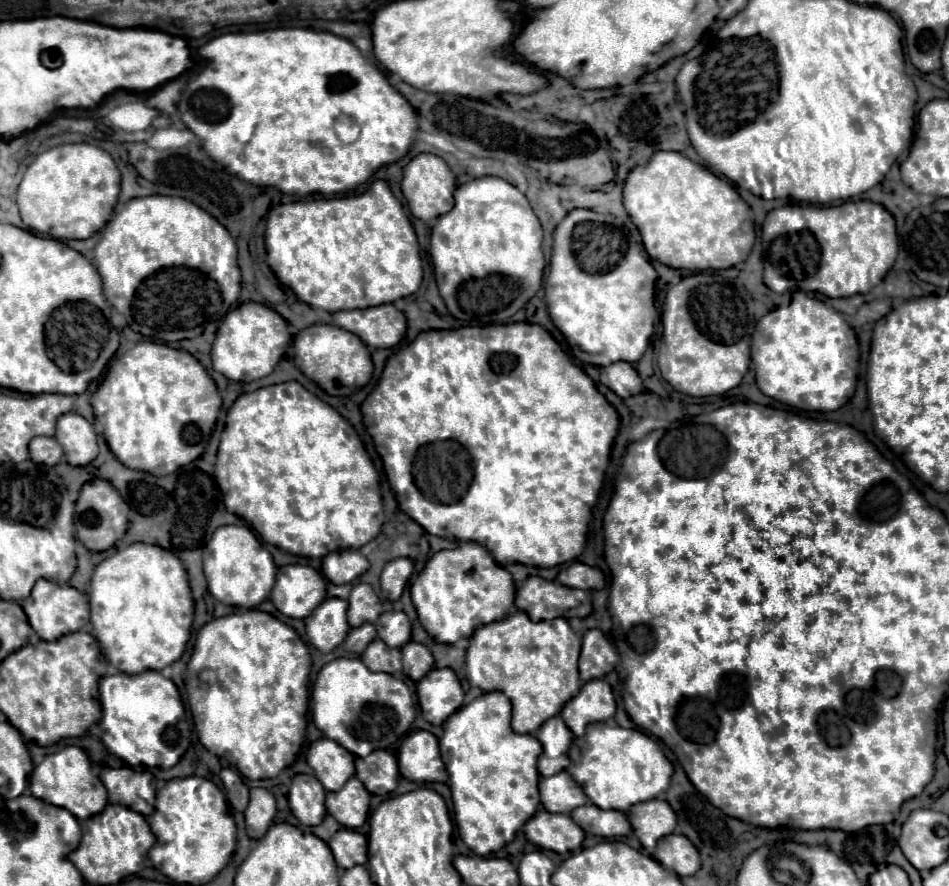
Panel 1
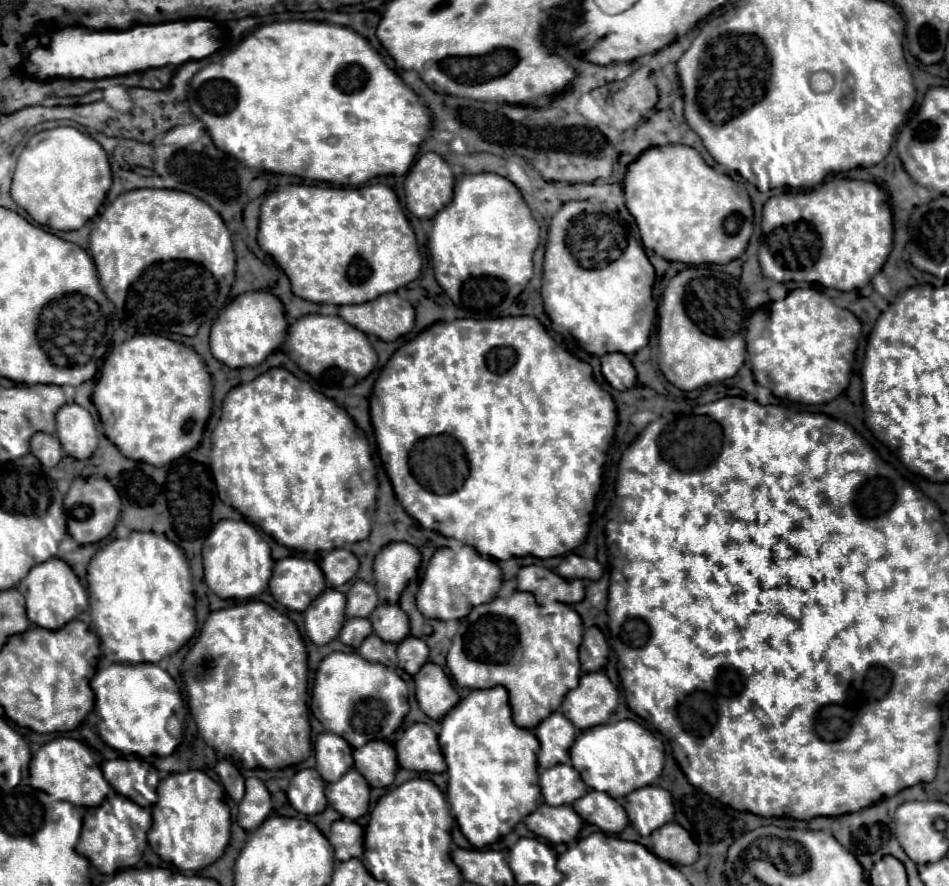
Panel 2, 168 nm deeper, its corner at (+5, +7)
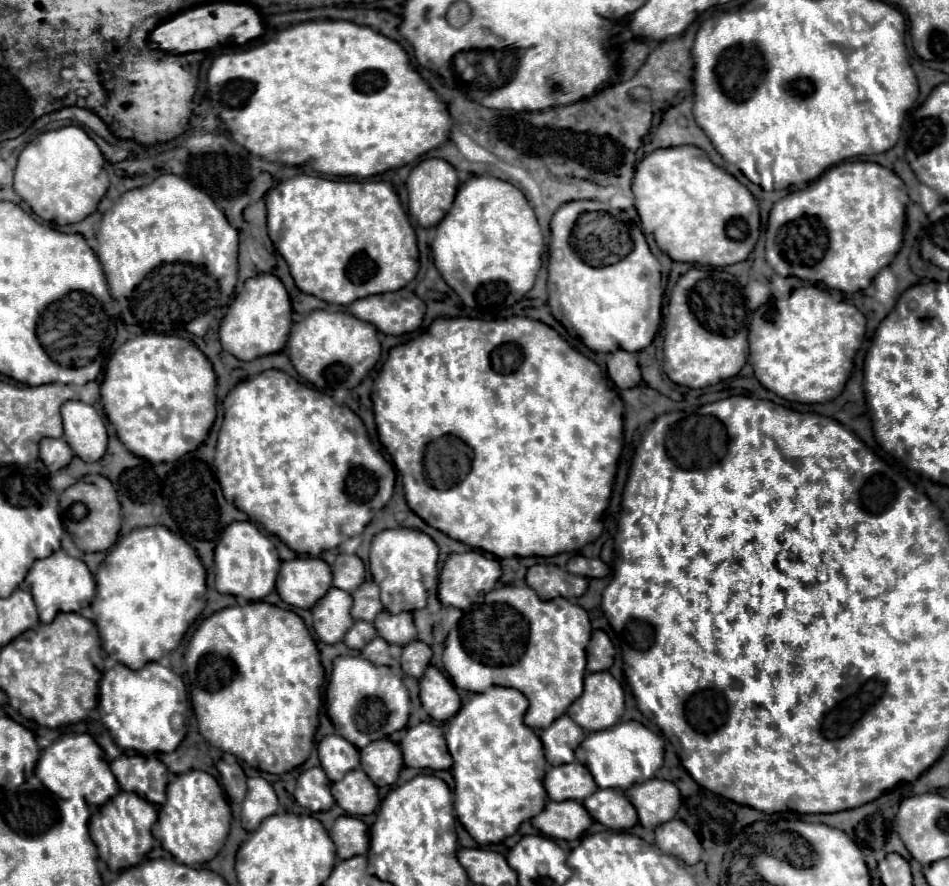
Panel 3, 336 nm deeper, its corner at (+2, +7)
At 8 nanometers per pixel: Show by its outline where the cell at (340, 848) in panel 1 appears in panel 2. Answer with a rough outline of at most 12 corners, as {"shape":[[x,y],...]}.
{"shape":[[334,821],[328,839],[338,861],[362,857],[364,829]]}

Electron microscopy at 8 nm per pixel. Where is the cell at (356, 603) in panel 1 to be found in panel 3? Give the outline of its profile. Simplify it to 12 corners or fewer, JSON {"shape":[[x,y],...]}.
{"shape":[[375,581],[353,591],[353,619],[373,621],[383,609]]}

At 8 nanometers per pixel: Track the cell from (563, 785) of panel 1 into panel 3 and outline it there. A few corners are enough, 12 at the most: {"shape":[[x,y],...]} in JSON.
{"shape":[[575,761],[549,769],[553,801],[583,801],[597,785]]}

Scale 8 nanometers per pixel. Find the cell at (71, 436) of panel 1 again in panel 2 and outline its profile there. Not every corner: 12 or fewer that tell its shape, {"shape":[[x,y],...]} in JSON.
{"shape":[[76,403],[56,413],[56,435],[66,455],[96,451],[92,415]]}

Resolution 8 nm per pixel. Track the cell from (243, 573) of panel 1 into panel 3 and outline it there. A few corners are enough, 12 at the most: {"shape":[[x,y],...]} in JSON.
{"shape":[[251,521],[215,547],[219,593],[261,601],[275,589],[277,547]]}

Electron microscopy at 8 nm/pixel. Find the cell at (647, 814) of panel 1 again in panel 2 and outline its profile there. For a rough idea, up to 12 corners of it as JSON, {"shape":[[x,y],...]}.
{"shape":[[656,785],[620,801],[642,837],[674,819],[672,795]]}

